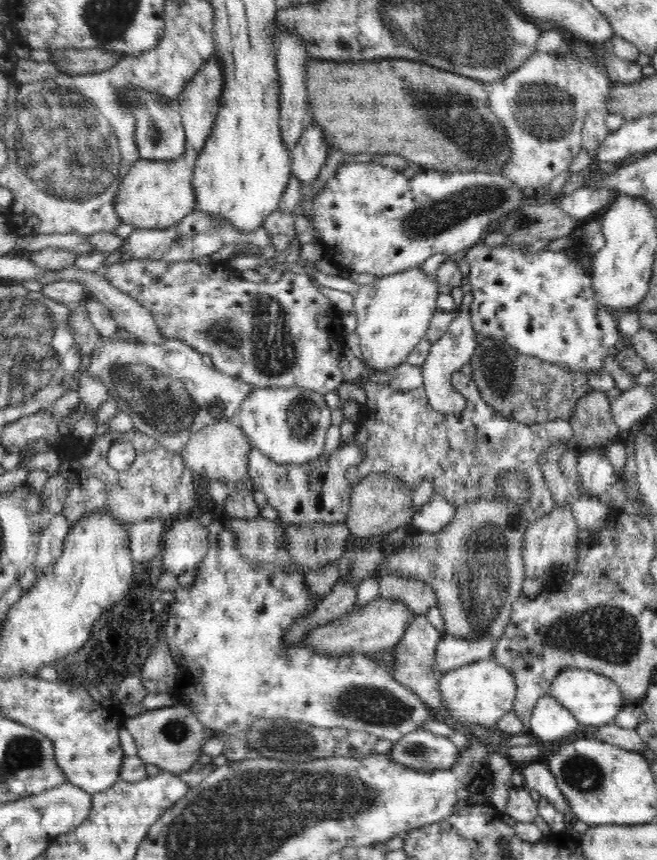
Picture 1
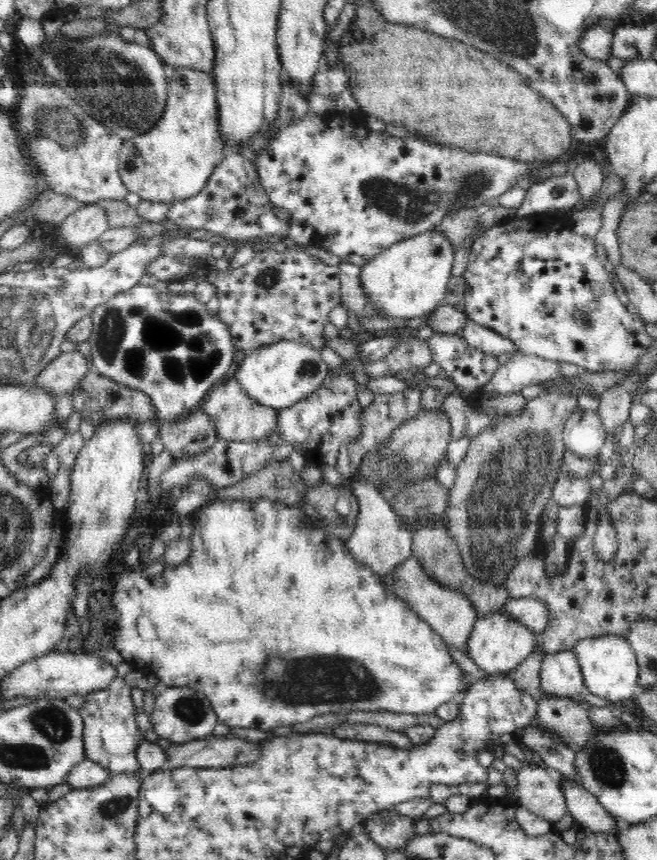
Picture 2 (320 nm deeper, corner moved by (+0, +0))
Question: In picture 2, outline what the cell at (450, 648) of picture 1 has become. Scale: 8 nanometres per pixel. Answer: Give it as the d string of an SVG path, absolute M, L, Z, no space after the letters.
M509 596L506 604L502 605L502 611L512 619L522 621L530 631L536 633L548 626L548 605L539 598Z

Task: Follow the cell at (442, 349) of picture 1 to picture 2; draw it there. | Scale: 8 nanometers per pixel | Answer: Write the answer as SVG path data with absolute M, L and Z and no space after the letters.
M468 318L466 327L462 330L460 336L465 338L468 345L496 357L500 354L512 355L517 352L516 346L510 341L510 338L500 336L495 330L478 325Z

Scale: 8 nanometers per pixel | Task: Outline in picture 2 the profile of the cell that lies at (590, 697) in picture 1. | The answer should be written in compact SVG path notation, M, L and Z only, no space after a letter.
M622 635L591 636L579 640L573 649L578 657L584 683L590 693L609 700L610 704L620 705L622 700L632 698L633 694L639 690L640 667L638 667L636 653L626 637Z

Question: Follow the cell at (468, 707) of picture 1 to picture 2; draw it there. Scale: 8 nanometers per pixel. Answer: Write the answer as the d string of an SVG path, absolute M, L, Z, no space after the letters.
M500 607L497 611L478 617L466 646L468 647L466 653L472 662L484 671L485 676L498 673L511 674L511 670L514 670L532 652L534 642L537 640L534 633L522 621L508 617Z

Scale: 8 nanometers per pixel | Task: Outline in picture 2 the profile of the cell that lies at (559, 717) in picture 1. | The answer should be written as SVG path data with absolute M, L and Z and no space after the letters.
M572 647L547 654L543 658L540 688L546 695L556 697L578 697L589 693Z

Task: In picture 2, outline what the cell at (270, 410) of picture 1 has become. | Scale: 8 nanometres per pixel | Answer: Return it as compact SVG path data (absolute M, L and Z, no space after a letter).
M280 340L255 349L246 354L232 376L240 381L250 399L272 407L276 411L288 408L299 400L307 399L322 386L324 378L328 376L329 369L321 358L321 350L310 344Z

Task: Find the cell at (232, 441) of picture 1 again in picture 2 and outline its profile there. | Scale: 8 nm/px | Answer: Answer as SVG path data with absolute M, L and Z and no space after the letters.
M236 378L221 382L212 389L205 400L200 405L202 412L212 419L212 423L219 435L219 440L238 440L239 442L248 442L248 440L266 440L277 430L278 411L268 407L254 399L244 391L240 381Z

